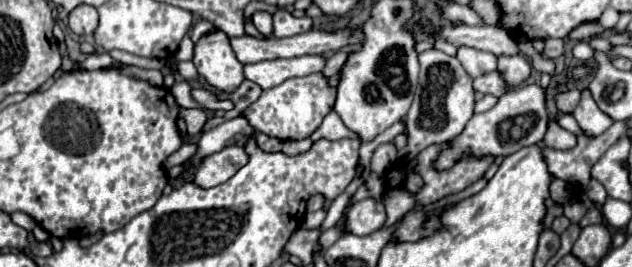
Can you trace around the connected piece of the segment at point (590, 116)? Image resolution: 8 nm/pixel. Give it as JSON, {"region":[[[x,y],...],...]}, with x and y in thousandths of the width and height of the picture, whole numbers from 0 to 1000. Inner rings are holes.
{"region":[[[930,337],[921,345],[921,375],[908,412],[908,442],[930,517],[943,517],[943,509],[956,502],[972,464],[972,449],[943,397],[943,382],[937,375]]]}

